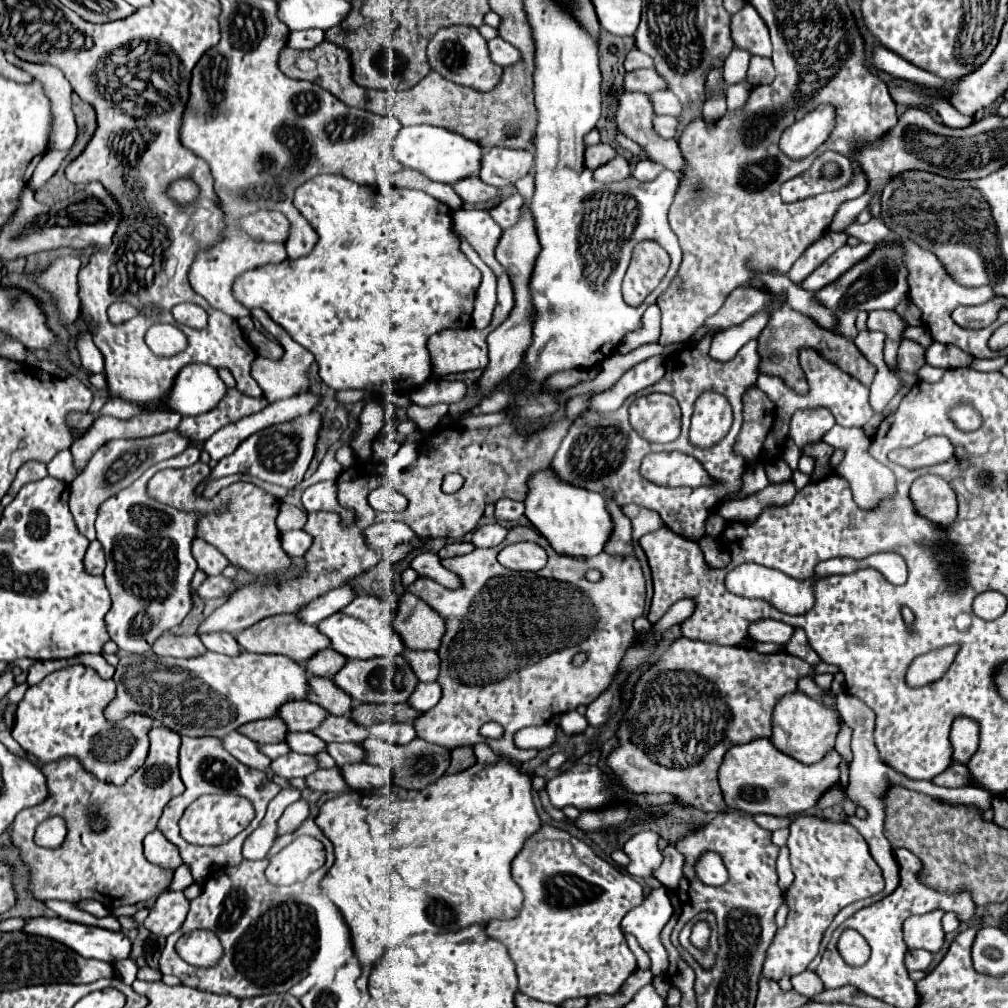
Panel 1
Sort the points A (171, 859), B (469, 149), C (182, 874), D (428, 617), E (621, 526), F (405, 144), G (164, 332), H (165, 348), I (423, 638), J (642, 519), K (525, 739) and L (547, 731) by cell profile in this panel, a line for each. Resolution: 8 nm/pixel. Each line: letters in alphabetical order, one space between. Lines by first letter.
A
B F
C
D I
E
G H
J
K L

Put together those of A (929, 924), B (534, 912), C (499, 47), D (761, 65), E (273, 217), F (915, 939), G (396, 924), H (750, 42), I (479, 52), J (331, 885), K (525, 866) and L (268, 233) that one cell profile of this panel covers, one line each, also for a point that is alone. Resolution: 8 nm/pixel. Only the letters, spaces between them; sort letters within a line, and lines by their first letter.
A F
B K
C
D
E L
G J
H
I

